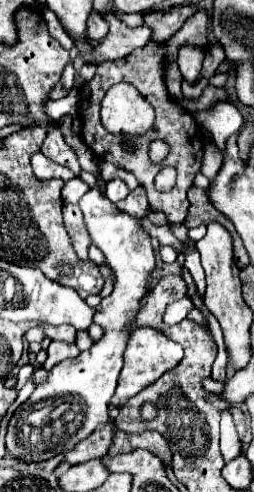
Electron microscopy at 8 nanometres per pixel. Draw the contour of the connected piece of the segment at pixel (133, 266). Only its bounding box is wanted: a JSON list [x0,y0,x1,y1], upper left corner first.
[28,187,156,439]

